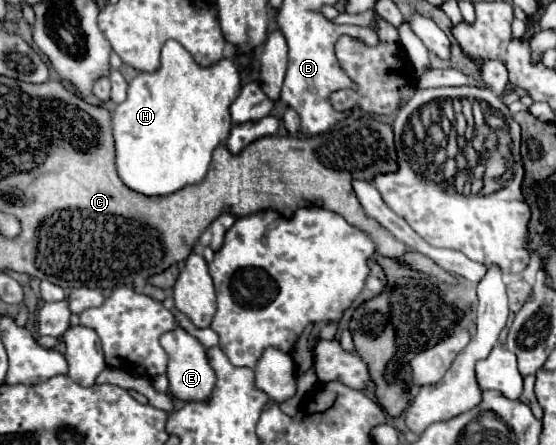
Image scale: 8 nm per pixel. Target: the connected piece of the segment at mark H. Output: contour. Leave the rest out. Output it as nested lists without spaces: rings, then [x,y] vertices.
[[[166,41],[160,69],[138,73],[128,85],[126,101],[112,113],[120,179],[142,195],[168,195],[184,185],[200,183],[212,151],[224,143],[232,129],[230,105],[240,87],[240,69],[232,59],[202,67],[184,47]]]

